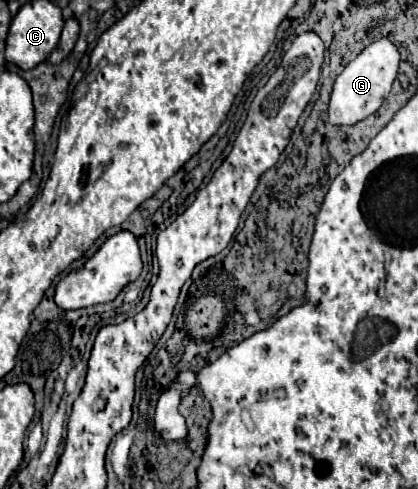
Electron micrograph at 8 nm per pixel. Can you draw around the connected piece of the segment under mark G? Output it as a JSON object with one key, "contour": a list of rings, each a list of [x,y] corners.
{"contour":[[[380,38],[370,46],[366,46],[356,56],[356,60],[352,60],[334,80],[330,106],[328,106],[328,122],[334,126],[352,126],[374,114],[392,90],[392,82],[398,74],[398,64],[400,64],[400,54],[390,40]]]}

